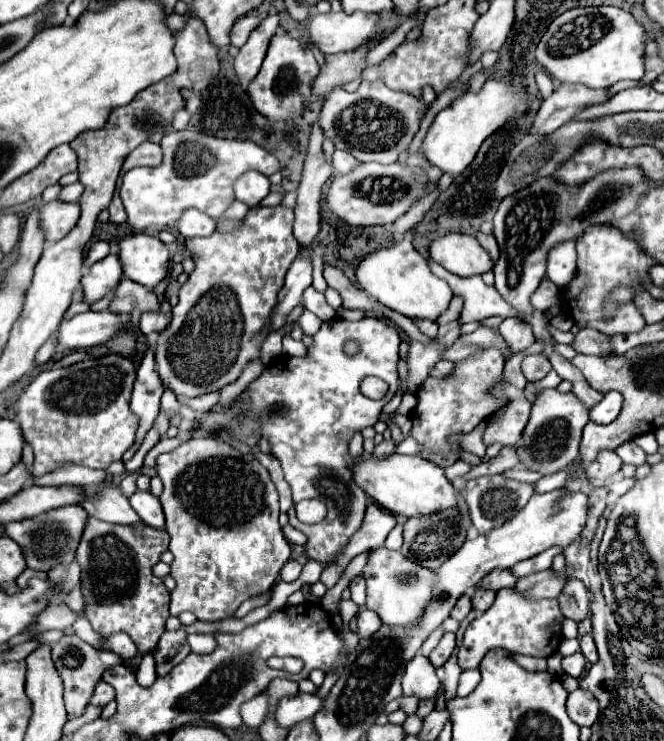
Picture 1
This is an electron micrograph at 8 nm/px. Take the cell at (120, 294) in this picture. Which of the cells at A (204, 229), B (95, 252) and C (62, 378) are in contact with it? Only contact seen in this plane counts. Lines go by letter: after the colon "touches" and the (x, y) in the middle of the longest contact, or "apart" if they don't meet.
A: apart
B: apart
C: apart

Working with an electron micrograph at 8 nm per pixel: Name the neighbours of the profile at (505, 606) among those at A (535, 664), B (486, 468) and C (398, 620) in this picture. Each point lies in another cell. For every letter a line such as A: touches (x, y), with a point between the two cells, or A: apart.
A: touches (530, 655)
B: apart
C: apart

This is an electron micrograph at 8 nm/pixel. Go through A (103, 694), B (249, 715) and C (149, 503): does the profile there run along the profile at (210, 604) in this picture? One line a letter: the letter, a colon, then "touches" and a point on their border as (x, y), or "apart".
A: apart
B: apart
C: touches (163, 512)

